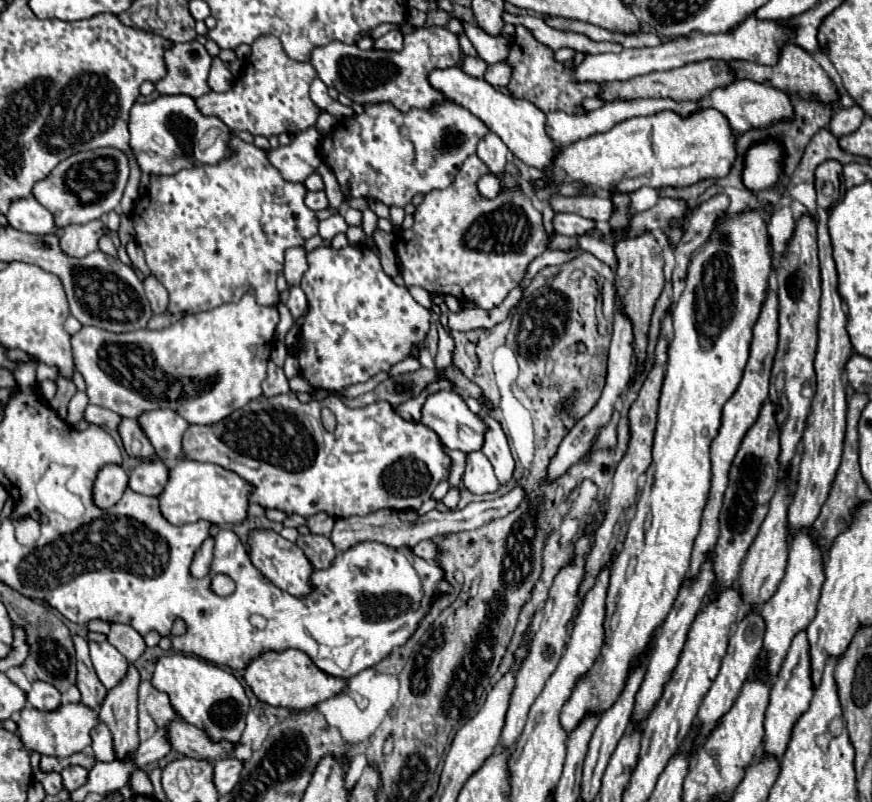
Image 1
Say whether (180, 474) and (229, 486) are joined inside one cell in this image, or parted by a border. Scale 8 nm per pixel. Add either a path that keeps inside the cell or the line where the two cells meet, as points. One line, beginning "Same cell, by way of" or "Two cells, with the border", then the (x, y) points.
Same cell, by way of (210, 480)

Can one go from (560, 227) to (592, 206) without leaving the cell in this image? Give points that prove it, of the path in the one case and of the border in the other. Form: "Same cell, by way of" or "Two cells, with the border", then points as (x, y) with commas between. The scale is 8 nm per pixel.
Two cells, with the border (556, 214), (576, 213), (577, 215), (581, 215), (581, 217), (586, 217), (587, 219), (592, 219), (596, 222)

